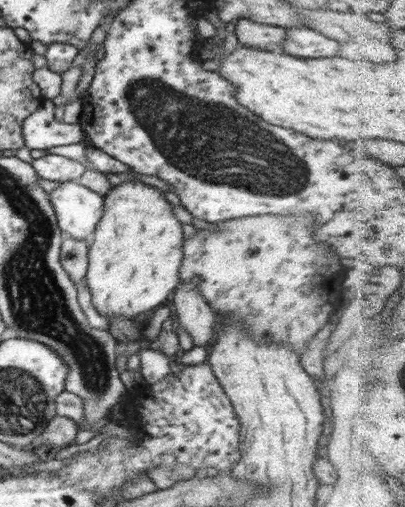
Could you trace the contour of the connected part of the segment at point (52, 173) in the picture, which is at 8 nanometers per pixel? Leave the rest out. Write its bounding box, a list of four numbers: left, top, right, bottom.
[32,154,86,183]

